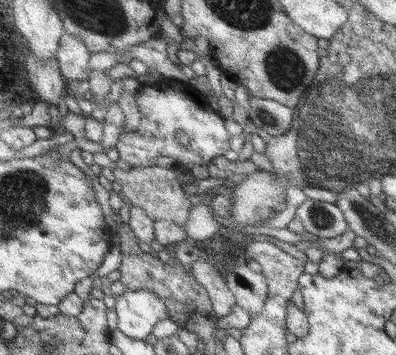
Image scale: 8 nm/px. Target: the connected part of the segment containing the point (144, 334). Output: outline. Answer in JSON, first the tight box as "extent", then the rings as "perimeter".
{"extent":[117,291,170,339],"perimeter":[[[127,291],[117,299],[118,328],[138,339],[149,339],[161,321],[170,318],[166,302],[154,291]]]}

